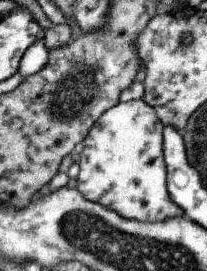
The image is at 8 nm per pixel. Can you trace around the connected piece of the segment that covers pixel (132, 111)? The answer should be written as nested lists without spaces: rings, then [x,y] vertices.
[[[142,99],[118,103],[101,114],[82,141],[84,149],[78,163],[81,171],[77,190],[90,202],[100,203],[128,220],[159,222],[182,216],[181,208],[170,200],[167,190],[163,128],[153,106]]]

